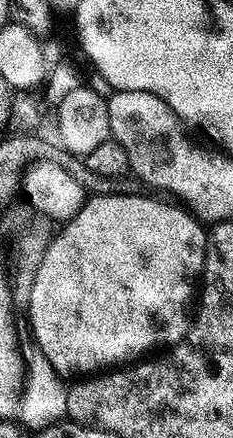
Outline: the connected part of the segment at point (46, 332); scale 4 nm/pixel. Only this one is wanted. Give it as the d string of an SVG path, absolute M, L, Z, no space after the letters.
M105 193L88 196L77 213L68 221L62 222L60 229L63 230L56 237L54 235L48 240L43 258L35 268L31 283L31 301L25 313L29 318L31 334L36 344L44 352L45 358L49 359L49 363L55 368L59 377L63 379L69 379L69 377L70 379L83 379L88 375L95 375L100 371L107 371L127 362L138 362L144 355L150 354L147 353L150 349L160 348L159 350L162 350L164 347L174 347L186 337L188 329L193 324L193 298L197 293L197 282L203 272L203 260L207 254L208 230L204 228L199 217L194 213L170 200L160 199L158 196L155 196L156 198L139 196L135 193L125 195Z

